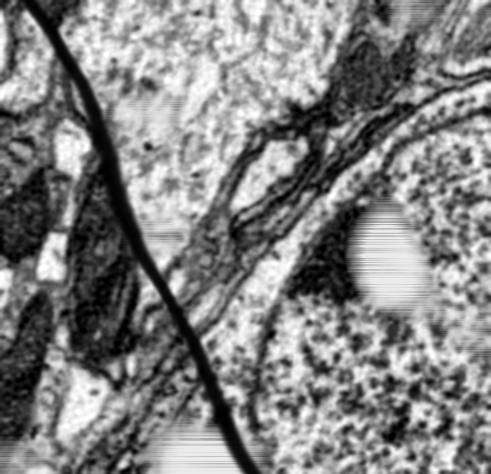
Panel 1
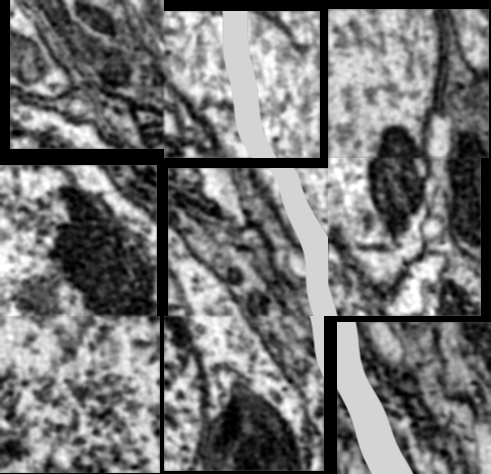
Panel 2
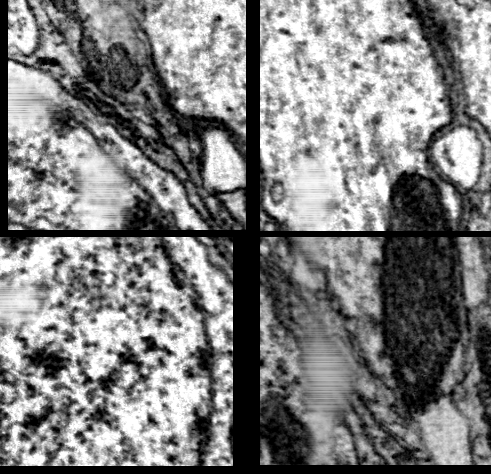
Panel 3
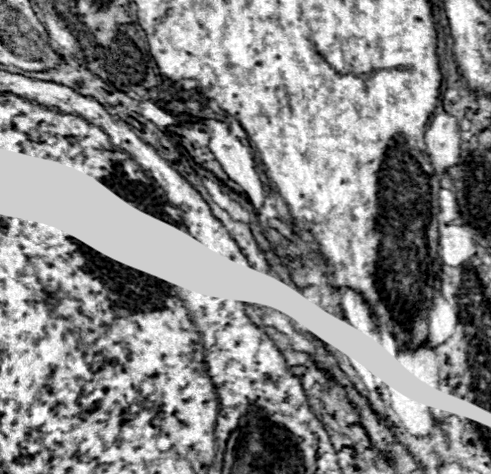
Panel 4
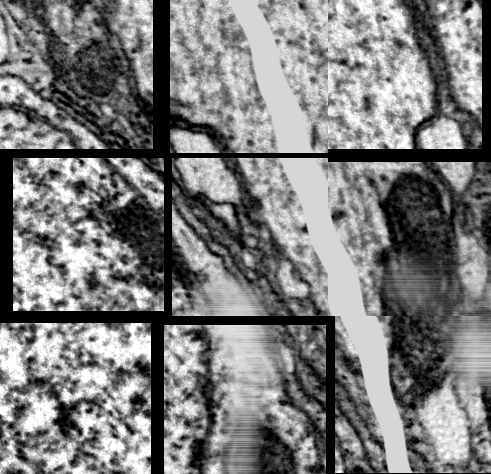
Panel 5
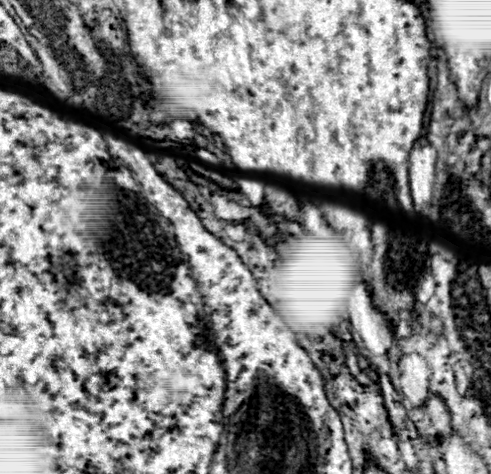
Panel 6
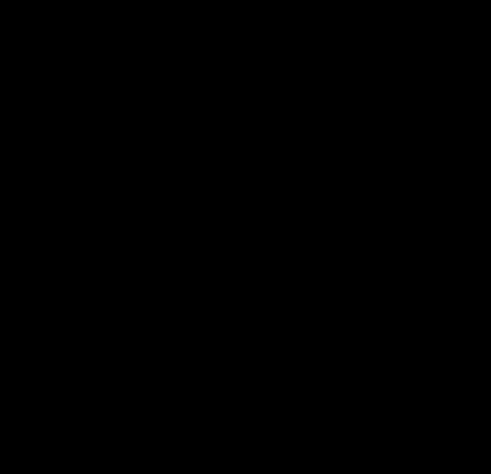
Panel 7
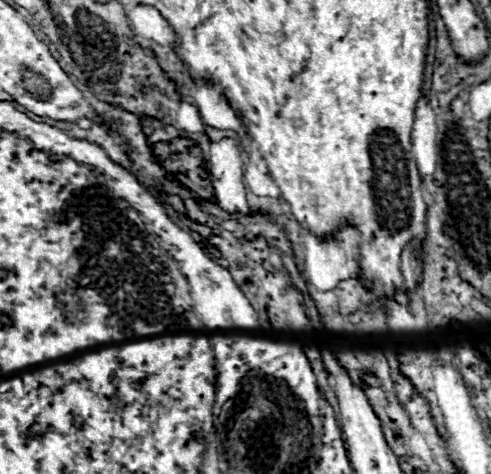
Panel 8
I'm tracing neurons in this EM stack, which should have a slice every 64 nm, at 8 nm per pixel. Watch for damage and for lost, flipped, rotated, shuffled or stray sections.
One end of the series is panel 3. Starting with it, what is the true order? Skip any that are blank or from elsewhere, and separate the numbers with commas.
3, 5, 1, 4, 6, 2, 8

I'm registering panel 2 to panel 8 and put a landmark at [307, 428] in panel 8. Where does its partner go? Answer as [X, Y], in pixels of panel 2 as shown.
[295, 457]

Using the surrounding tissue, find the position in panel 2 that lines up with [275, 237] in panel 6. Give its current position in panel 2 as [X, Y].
[258, 269]

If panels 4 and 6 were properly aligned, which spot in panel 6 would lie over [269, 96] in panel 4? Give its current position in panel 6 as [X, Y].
[256, 131]

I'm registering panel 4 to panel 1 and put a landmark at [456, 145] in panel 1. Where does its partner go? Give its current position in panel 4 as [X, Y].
[39, 119]

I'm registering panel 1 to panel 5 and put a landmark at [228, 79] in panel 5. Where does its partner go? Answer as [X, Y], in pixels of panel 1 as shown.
[253, 84]

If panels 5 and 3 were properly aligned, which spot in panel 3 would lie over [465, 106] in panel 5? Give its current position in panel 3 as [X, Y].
[480, 113]

